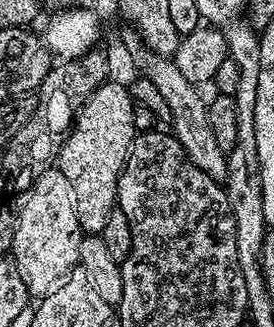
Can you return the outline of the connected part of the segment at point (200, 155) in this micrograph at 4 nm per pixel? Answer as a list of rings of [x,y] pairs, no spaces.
[[[130,31],[127,35],[126,49],[134,53],[134,61],[139,69],[137,72],[150,79],[168,103],[171,111],[169,126],[180,147],[184,147],[188,159],[192,159],[192,163],[196,163],[196,167],[200,167],[200,171],[204,171],[204,175],[208,175],[213,181],[225,182],[227,150],[222,149],[220,143],[216,143],[216,135],[212,135],[212,123],[208,119],[208,101],[198,94],[201,93],[199,86],[188,83],[188,79],[184,79],[184,74],[174,66],[171,58],[162,57],[147,49],[137,32]]]

